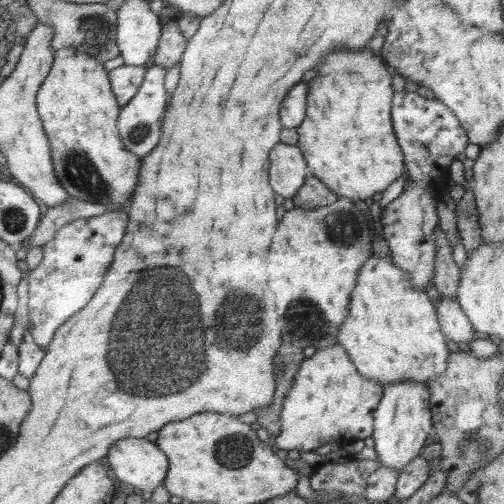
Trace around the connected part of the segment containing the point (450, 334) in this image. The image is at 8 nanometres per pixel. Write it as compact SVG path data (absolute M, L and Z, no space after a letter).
M439 295L437 304L434 306L440 331L451 342L469 342L473 340L473 330L469 320L457 301L452 301L443 295Z

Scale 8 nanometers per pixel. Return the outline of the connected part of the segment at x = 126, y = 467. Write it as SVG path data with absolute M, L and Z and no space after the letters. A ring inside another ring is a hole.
M145 437L117 441L106 458L107 465L114 471L113 477L149 492L164 484L171 465L165 451Z

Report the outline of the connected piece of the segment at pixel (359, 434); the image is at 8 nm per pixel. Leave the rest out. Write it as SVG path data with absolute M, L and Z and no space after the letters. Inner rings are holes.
M337 343L321 349L311 366L293 376L293 384L282 402L280 431L273 443L281 450L311 451L327 442L363 440L372 433L372 414L381 400L382 388L355 370L347 353Z

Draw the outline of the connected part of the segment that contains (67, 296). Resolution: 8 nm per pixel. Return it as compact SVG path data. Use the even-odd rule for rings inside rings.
M127 210L109 211L97 217L77 219L62 226L55 238L43 246L43 259L38 266L26 274L28 281L28 308L29 308L29 332L34 341L43 348L52 344L56 332L72 316L83 310L101 285L105 275L108 274L116 259L118 246L124 241L125 233L128 232L130 216Z

